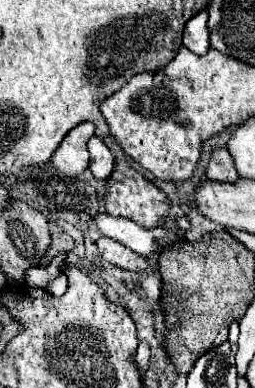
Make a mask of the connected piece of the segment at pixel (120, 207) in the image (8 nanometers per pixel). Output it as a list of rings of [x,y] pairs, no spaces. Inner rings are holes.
[[[108,136],[104,140],[104,144],[114,152],[116,156],[116,166],[114,166],[114,172],[112,172],[112,178],[108,180],[108,190],[106,190],[106,210],[108,214],[114,214],[114,216],[124,216],[124,218],[130,218],[134,220],[136,224],[140,226],[146,226],[146,228],[154,228],[154,226],[160,226],[164,222],[164,218],[168,216],[168,210],[170,210],[170,202],[166,198],[166,194],[156,188],[150,180],[146,180],[138,170],[130,168],[124,160],[124,152],[120,150],[120,146]]]

